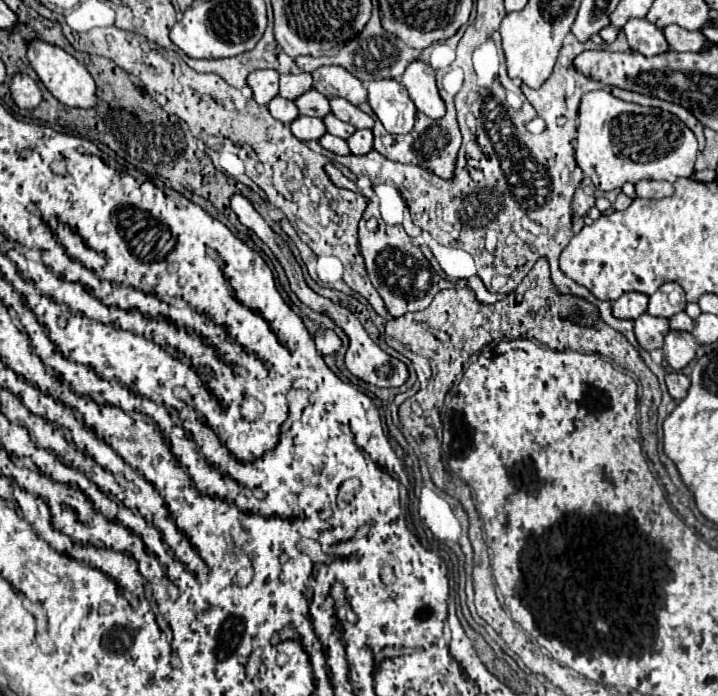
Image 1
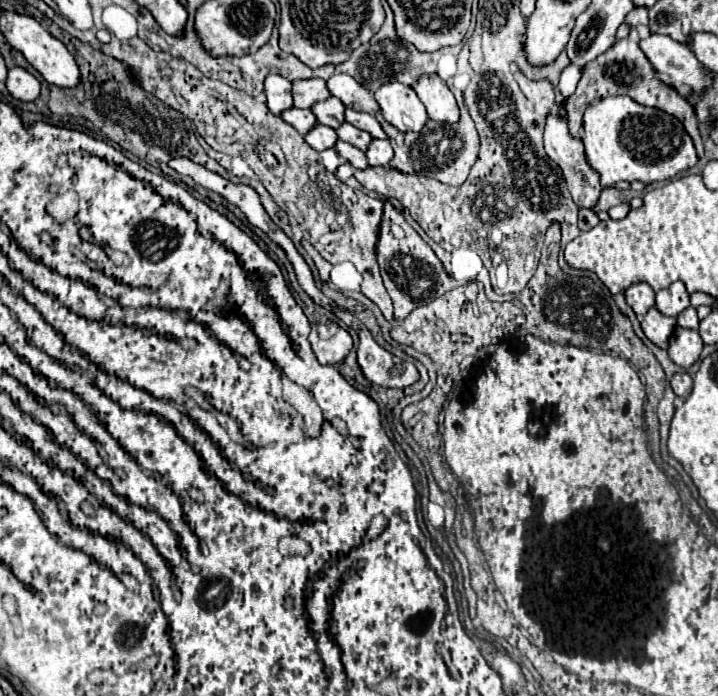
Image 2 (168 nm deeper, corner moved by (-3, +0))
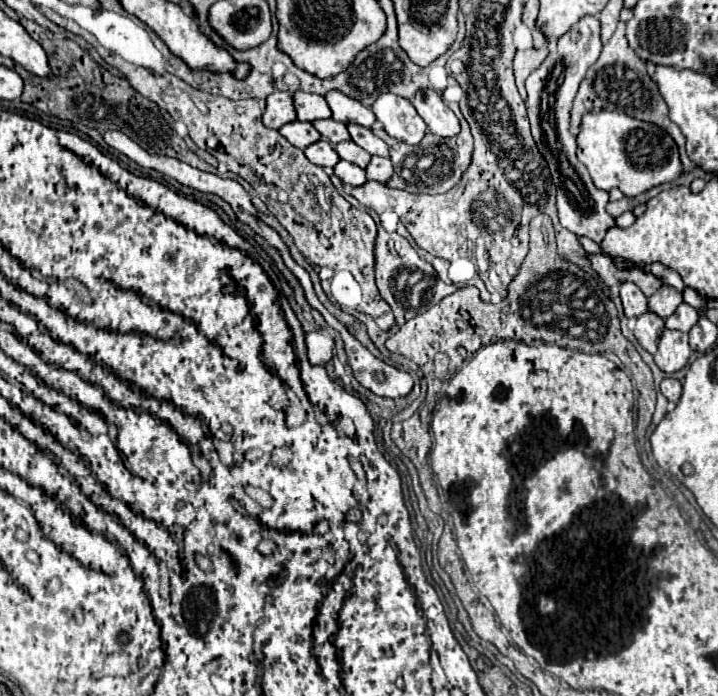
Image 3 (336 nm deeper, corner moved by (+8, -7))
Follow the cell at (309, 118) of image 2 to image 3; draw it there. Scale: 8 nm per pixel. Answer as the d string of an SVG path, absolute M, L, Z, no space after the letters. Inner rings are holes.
M293 121L293 123L287 123L279 129L279 133L295 147L299 149L305 149L313 143L317 143L321 139L319 131L313 127L313 123L303 123L303 121Z

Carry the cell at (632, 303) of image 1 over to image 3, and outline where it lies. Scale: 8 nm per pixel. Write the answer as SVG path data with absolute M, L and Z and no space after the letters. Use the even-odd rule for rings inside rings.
M621 283L621 301L627 317L639 317L647 311L647 297L635 283Z

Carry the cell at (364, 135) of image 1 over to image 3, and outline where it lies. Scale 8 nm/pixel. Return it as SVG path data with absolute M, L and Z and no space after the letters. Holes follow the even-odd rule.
M373 157L367 171L367 179L379 181L379 183L387 183L393 175L393 163L391 159L383 159L383 157Z

